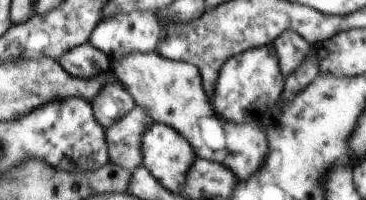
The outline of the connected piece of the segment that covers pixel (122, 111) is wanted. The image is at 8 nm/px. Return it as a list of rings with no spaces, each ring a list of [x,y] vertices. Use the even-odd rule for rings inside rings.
[[[108,81],[100,95],[92,101],[95,119],[110,128],[125,118],[137,105],[134,97],[119,81]]]

